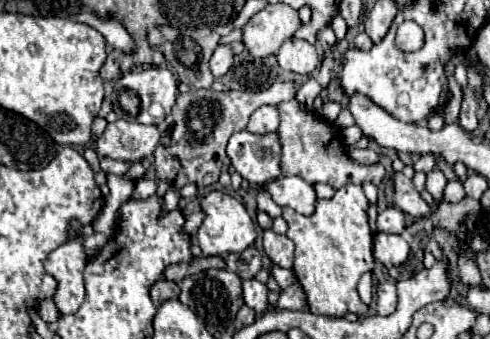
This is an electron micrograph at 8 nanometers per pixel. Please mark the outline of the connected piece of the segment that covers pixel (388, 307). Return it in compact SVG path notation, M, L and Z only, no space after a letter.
M392 278L378 286L378 290L376 290L376 304L378 304L376 312L380 316L388 316L388 314L392 314L396 310L398 300L396 300L396 284L394 284Z

